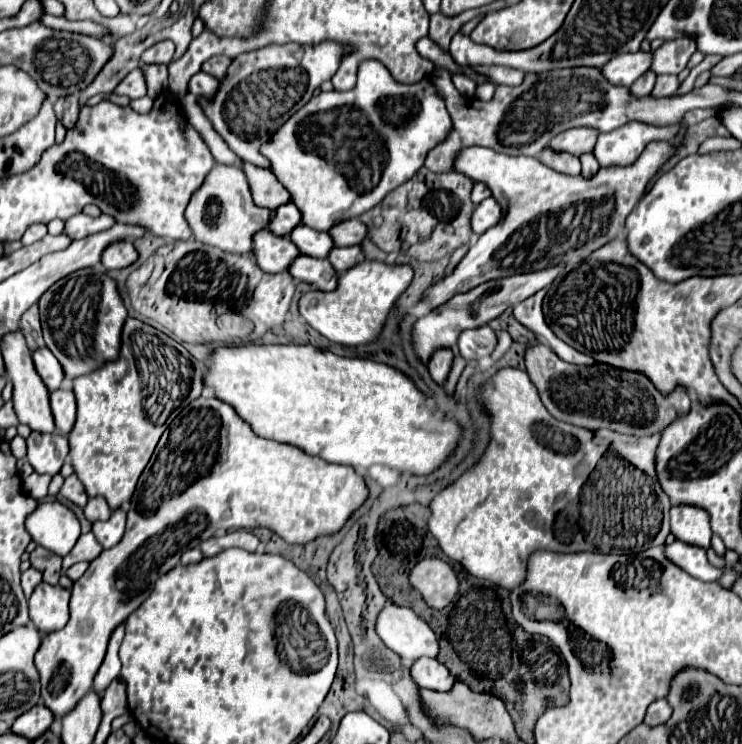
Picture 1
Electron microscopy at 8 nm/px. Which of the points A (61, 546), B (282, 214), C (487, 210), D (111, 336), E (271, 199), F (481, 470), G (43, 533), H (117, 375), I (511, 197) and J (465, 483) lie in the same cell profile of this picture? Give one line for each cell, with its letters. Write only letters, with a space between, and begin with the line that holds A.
A G
B
C
D
E
F J
H
I

